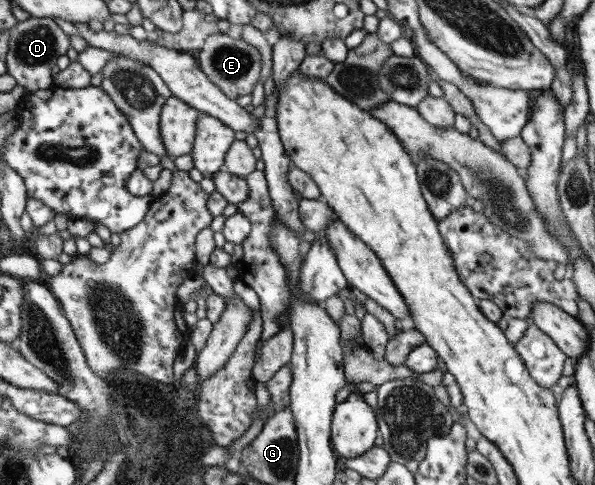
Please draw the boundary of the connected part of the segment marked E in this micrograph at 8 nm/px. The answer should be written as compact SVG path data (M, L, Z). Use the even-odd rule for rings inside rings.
M215 33L207 38L204 45L196 51L195 56L198 67L205 76L216 84L226 97L234 101L239 95L250 94L255 83L259 81L260 53L242 39L230 38L226 33Z

